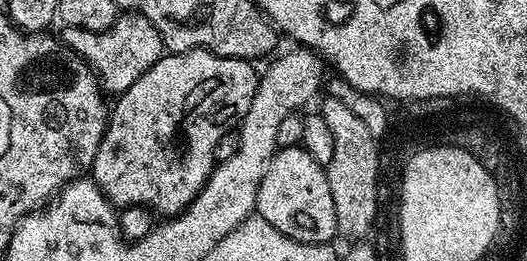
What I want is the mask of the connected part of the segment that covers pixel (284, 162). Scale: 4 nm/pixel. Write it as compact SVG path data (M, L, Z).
M297 145L279 149L268 163L260 179L256 195L256 213L276 231L309 245L324 245L339 236L336 221L336 205L332 203L331 188L326 170L308 151Z

